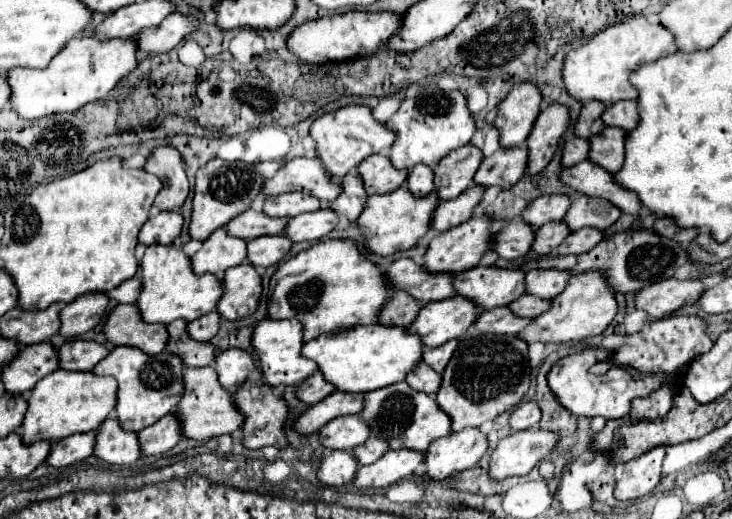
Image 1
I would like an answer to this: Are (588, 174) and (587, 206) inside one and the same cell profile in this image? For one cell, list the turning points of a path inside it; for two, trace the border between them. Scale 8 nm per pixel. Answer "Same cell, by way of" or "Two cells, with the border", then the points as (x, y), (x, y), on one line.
Two cells, with the border (573, 192), (580, 192), (583, 196), (597, 197), (601, 200), (609, 201), (609, 204), (615, 205), (622, 212)

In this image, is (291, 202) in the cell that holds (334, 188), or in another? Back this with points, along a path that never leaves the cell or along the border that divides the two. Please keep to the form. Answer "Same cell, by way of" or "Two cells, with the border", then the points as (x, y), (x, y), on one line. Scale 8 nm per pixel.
Two cells, with the border (265, 198), (277, 197), (286, 193), (300, 192), (308, 194), (312, 197), (317, 197), (320, 200), (321, 208)

